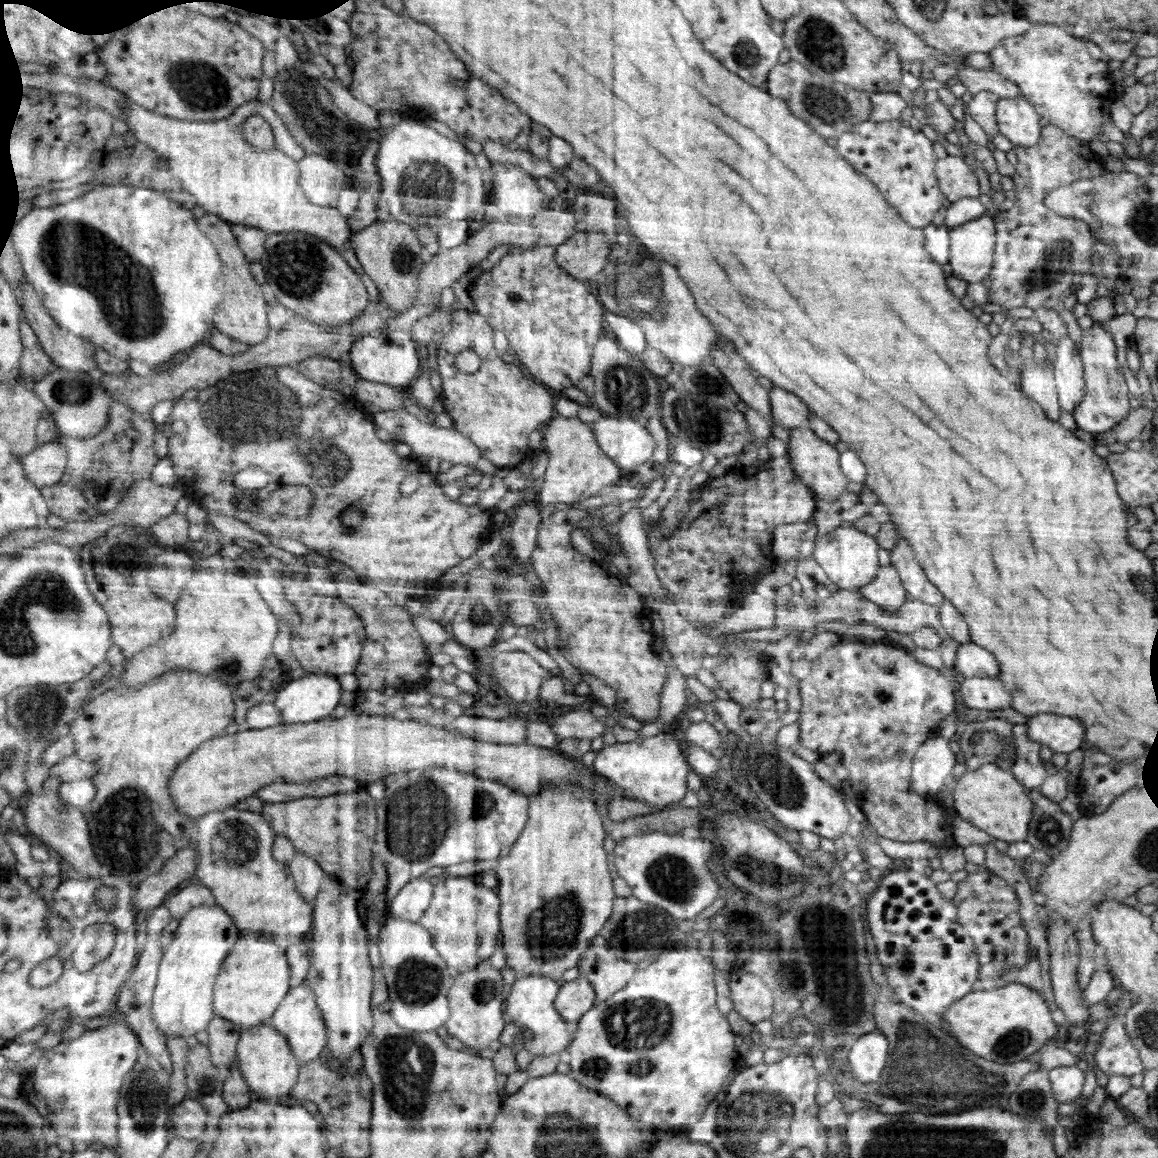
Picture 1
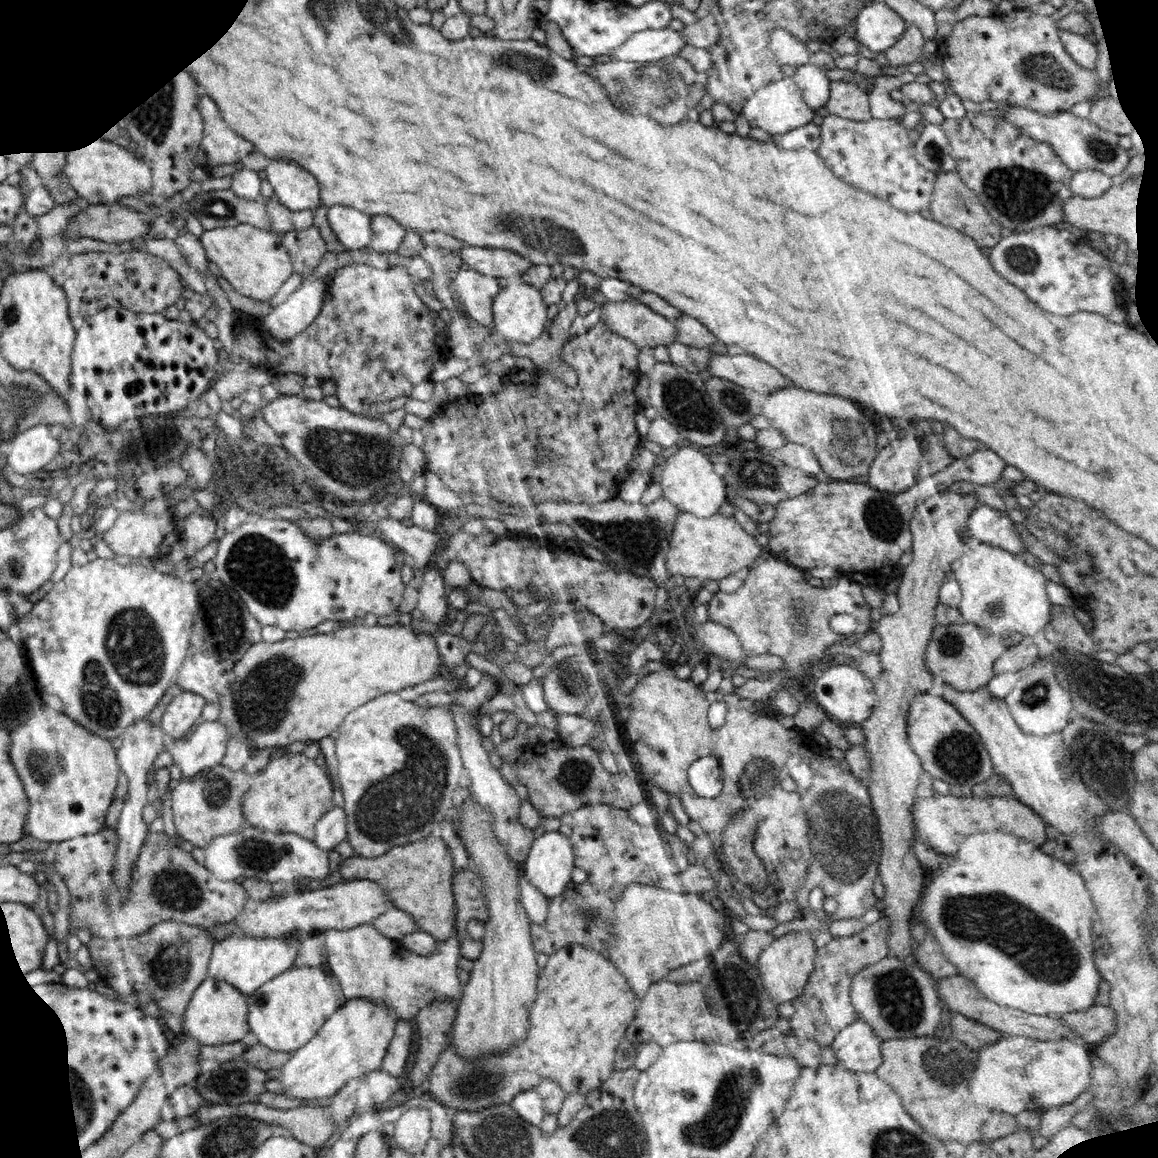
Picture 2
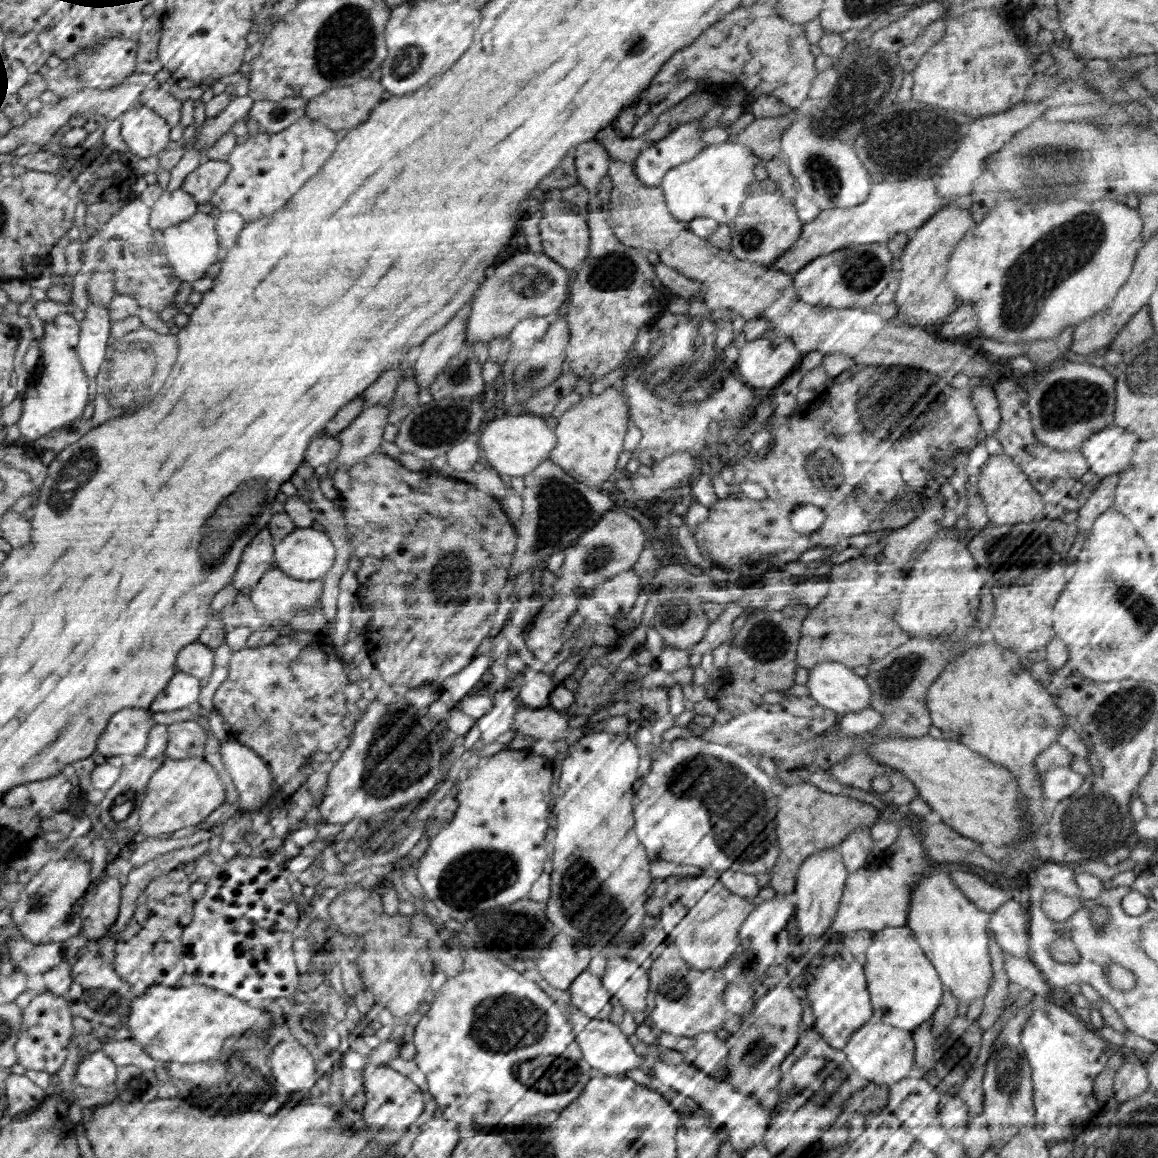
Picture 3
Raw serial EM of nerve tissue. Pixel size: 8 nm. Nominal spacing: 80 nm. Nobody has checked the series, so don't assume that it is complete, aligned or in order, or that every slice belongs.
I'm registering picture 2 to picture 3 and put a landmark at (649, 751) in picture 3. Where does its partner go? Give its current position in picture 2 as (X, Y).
(436, 697)

